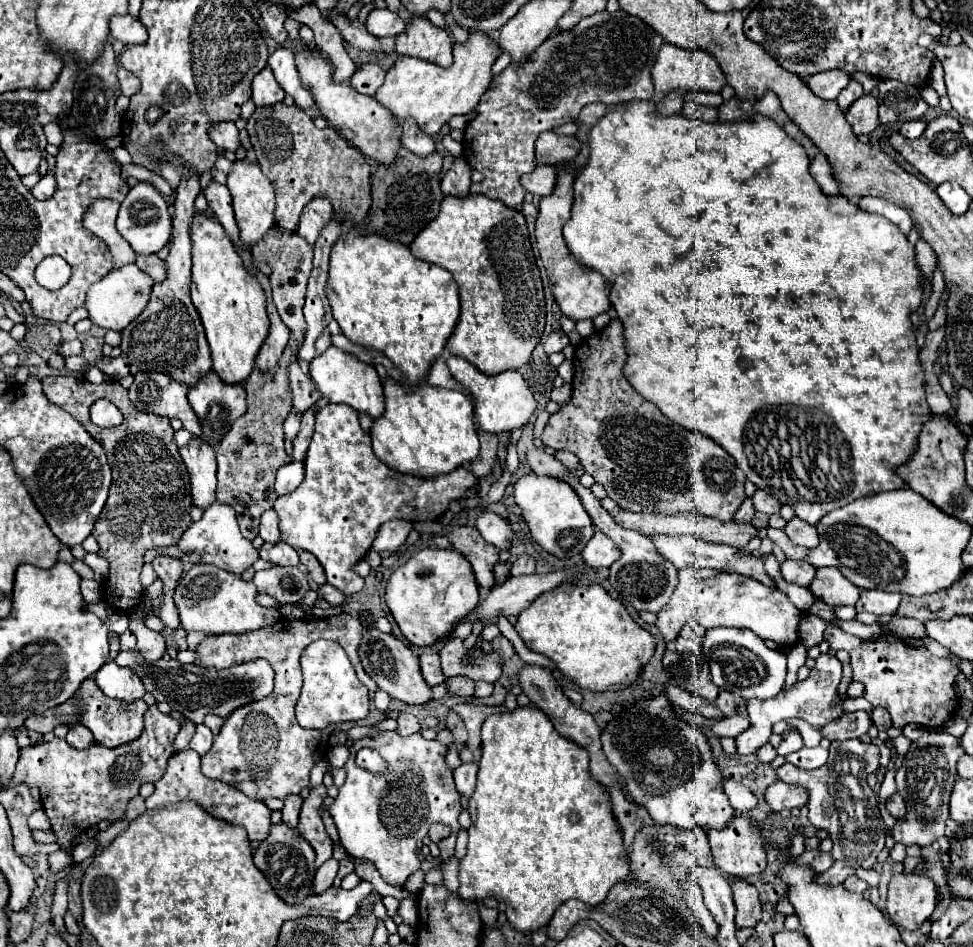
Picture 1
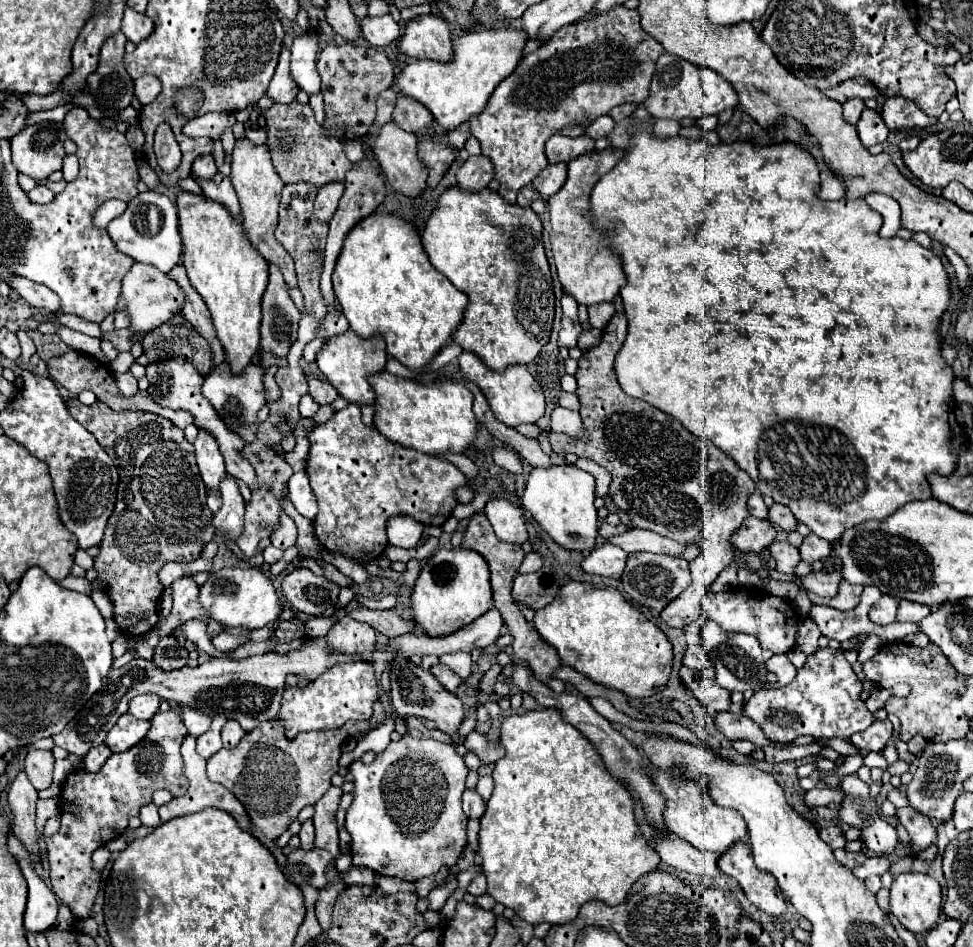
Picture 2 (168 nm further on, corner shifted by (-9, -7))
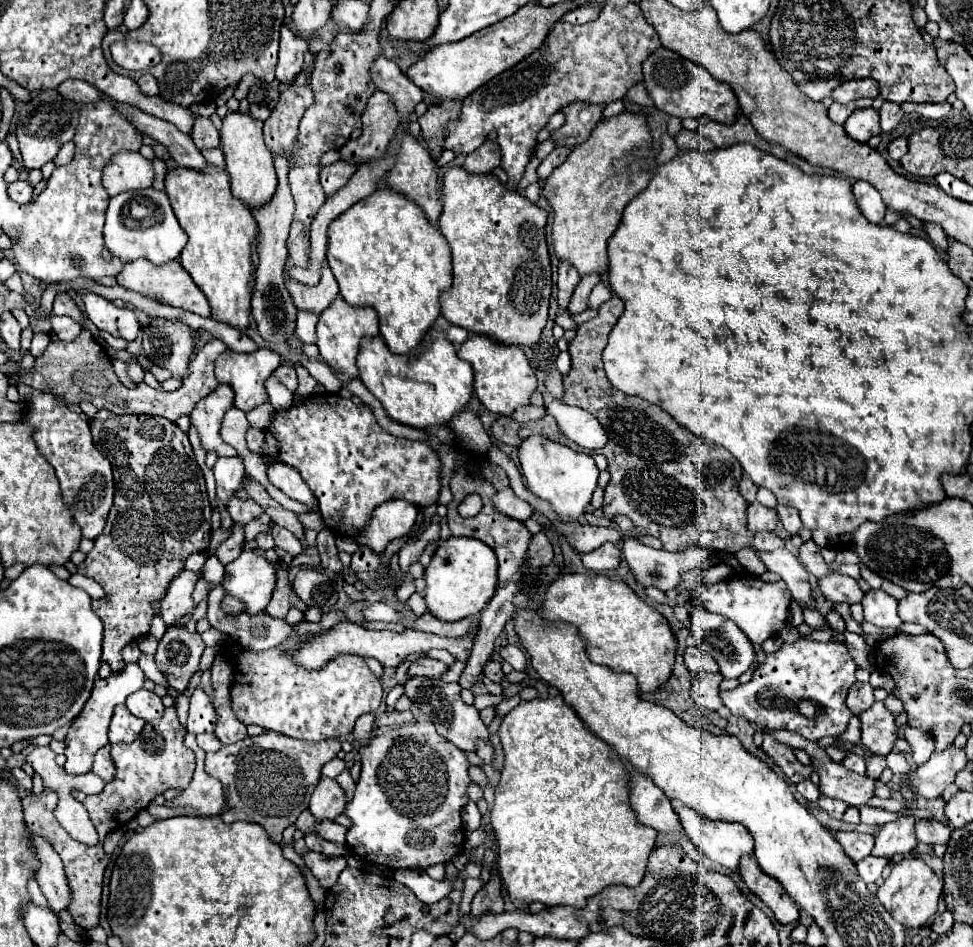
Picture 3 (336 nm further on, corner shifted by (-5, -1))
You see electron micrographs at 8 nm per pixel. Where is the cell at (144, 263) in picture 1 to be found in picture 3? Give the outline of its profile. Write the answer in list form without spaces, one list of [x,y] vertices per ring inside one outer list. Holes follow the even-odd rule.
[[[83,330],[73,342],[53,340],[43,356],[39,356],[31,370],[17,370],[13,374],[19,376],[21,384],[27,384],[35,390],[49,390],[49,394],[57,394],[57,398],[65,400],[67,406],[91,402],[97,410],[109,410],[113,414],[151,414],[163,416],[175,422],[179,416],[189,416],[195,404],[211,394],[217,388],[217,378],[213,374],[213,364],[219,354],[223,354],[227,346],[221,340],[211,340],[199,350],[195,360],[189,364],[189,374],[183,380],[183,386],[175,392],[157,392],[145,382],[137,386],[137,390],[125,388],[113,372],[111,358],[107,356],[105,348],[91,336],[89,330]]]

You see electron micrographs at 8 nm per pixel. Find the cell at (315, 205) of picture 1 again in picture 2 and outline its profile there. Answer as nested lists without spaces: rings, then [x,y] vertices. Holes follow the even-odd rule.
[[[337,182],[337,184],[325,184],[325,186],[317,192],[313,214],[315,214],[315,218],[317,218],[319,222],[325,222],[325,224],[327,224],[327,222],[331,220],[331,216],[333,216],[335,210],[337,210],[339,198],[343,196],[343,190],[345,190],[345,186]]]

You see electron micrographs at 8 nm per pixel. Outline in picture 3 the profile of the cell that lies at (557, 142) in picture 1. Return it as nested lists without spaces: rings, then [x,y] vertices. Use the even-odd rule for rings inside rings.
[[[573,102],[567,108],[563,108],[565,114],[565,124],[553,132],[553,140],[557,146],[577,146],[585,142],[591,134],[591,130],[597,126],[597,122],[603,118],[603,108],[605,104],[587,104],[587,102]],[[591,112],[591,114],[589,114]],[[585,116],[595,116],[593,120],[583,120]]]

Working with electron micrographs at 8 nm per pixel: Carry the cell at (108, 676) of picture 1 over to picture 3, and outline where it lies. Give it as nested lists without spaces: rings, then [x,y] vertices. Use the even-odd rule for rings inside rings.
[[[145,688],[133,692],[127,698],[125,706],[129,708],[129,712],[133,712],[137,718],[143,718],[145,722],[151,722],[151,720],[161,718],[163,716],[163,710],[165,710],[161,698],[155,692],[145,690]]]

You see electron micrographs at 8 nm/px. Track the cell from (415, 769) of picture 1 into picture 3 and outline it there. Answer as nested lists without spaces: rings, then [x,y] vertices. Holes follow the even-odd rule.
[[[411,722],[375,736],[369,746],[359,748],[359,756],[363,764],[361,776],[357,780],[355,798],[345,808],[345,814],[353,820],[347,832],[349,848],[363,860],[389,868],[425,870],[457,856],[461,842],[465,842],[465,836],[457,828],[463,828],[461,808],[469,802],[467,786],[471,784],[465,752],[439,736],[433,722]]]

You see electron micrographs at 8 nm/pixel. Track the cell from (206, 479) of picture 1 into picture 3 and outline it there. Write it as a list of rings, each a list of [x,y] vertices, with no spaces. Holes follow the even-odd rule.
[[[217,386],[213,394],[207,394],[191,412],[191,422],[199,432],[201,444],[207,452],[217,452],[219,456],[237,456],[235,448],[225,444],[219,436],[221,420],[225,412],[233,406],[233,388],[231,386]]]

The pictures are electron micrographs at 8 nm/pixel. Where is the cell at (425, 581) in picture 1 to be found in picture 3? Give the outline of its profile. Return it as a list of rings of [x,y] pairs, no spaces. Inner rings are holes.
[[[455,538],[441,542],[425,570],[425,602],[427,610],[445,622],[455,622],[479,614],[497,590],[497,556],[495,552],[475,538]]]

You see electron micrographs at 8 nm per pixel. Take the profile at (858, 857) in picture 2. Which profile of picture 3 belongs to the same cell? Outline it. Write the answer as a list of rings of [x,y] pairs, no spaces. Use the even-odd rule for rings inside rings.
[[[837,832],[835,834],[837,842],[843,846],[845,854],[853,860],[859,862],[865,856],[869,856],[873,852],[873,842],[875,838],[869,834],[859,834],[859,832]]]

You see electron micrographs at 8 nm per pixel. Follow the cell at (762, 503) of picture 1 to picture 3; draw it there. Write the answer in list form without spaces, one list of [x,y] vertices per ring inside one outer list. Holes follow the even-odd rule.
[[[775,506],[775,510],[777,510],[777,514],[779,514],[779,518],[781,518],[783,526],[785,526],[785,530],[789,534],[799,534],[799,530],[801,530],[799,512],[793,510],[793,508],[789,508],[789,506]]]

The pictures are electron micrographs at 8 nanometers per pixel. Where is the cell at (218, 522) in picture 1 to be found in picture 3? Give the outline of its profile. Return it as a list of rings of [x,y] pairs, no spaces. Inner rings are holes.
[[[233,456],[233,458],[219,458],[213,466],[215,480],[217,480],[217,496],[221,502],[227,502],[231,494],[241,486],[245,468],[243,468],[243,458]]]

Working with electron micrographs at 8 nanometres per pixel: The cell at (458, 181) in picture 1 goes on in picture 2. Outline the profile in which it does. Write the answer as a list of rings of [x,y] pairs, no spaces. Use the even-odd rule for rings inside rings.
[[[469,156],[457,172],[457,186],[467,192],[479,192],[493,180],[493,164],[487,156]]]

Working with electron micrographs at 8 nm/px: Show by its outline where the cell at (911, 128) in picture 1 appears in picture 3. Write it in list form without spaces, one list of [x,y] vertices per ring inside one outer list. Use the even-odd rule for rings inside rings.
[[[895,138],[889,146],[887,146],[887,152],[889,152],[889,156],[893,158],[893,160],[899,160],[901,156],[905,156],[907,154],[907,138]]]

